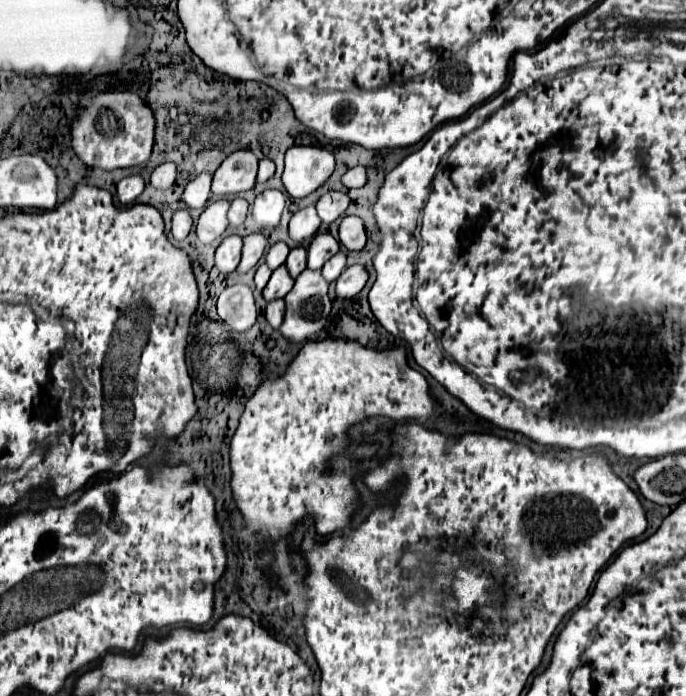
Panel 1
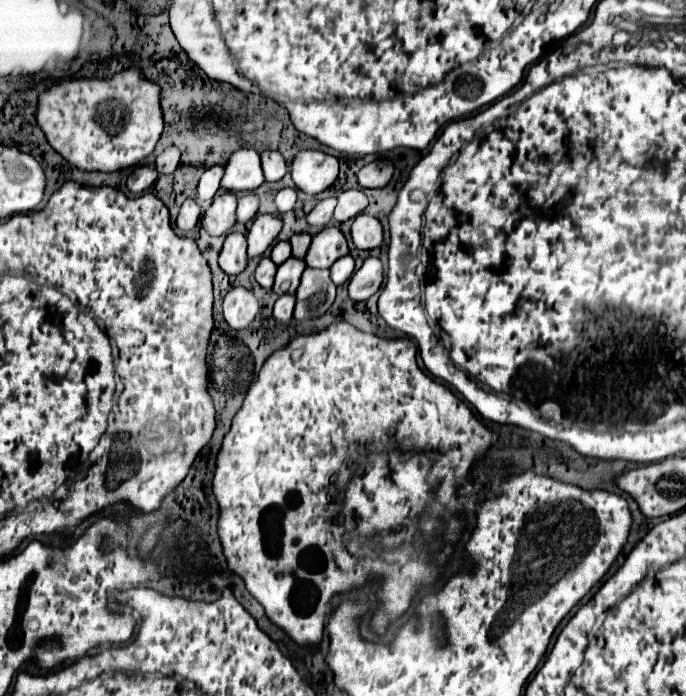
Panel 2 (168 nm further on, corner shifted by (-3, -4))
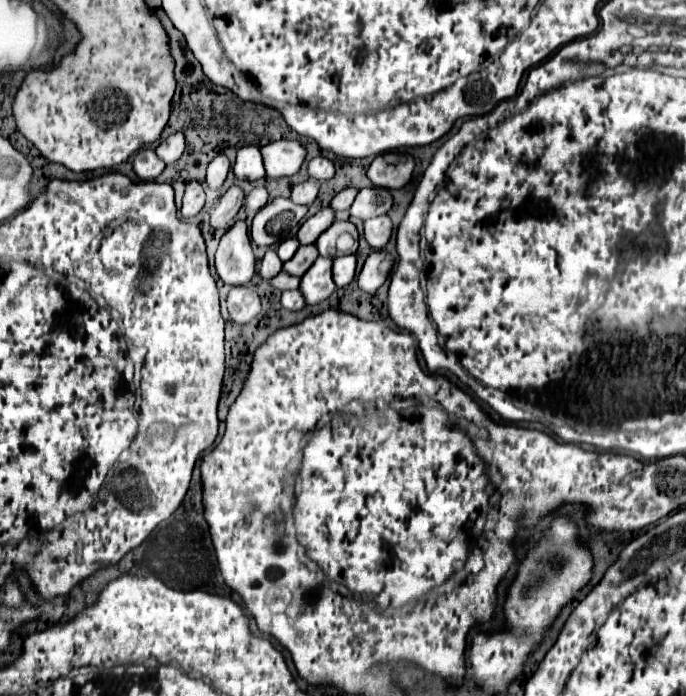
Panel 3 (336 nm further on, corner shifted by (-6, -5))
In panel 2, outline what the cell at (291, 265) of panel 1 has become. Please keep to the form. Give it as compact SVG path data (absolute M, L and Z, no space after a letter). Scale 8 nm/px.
M297 232L297 234L293 234L291 236L291 246L293 246L293 256L295 258L305 258L305 254L307 254L307 248L309 248L309 244L311 244L311 234L309 232Z

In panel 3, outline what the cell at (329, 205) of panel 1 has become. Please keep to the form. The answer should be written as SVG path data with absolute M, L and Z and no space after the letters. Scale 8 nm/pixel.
M368 187L368 189L358 191L358 195L350 207L350 215L366 221L366 219L372 219L376 215L388 213L390 207L392 207L392 195L386 189Z

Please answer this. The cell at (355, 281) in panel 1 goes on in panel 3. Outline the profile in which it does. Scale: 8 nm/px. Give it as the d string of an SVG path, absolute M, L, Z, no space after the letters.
M372 251L358 275L358 287L364 293L376 293L388 279L394 265L394 257L386 251Z

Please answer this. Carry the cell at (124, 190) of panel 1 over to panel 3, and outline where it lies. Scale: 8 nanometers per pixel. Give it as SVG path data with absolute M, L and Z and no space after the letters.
M142 149L136 157L134 157L134 173L138 175L140 181L154 181L162 171L164 171L164 161L160 161L154 153L154 149Z

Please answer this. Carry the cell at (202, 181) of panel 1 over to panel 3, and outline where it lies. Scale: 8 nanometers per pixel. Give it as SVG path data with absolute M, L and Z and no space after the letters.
M218 155L210 165L208 165L208 173L206 173L206 185L214 191L218 191L226 179L230 171L230 163L224 155Z

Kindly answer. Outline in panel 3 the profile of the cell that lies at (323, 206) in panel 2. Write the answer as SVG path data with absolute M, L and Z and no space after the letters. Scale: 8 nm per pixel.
M344 189L344 191L340 191L340 193L330 201L330 209L332 209L332 211L346 211L346 209L352 205L356 193L358 193L356 189Z

